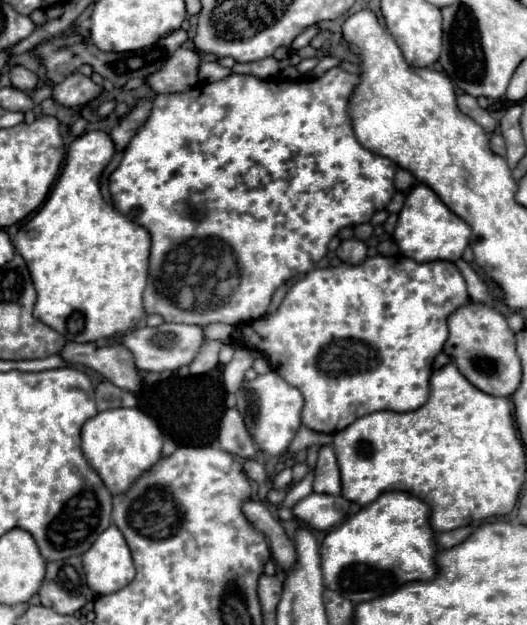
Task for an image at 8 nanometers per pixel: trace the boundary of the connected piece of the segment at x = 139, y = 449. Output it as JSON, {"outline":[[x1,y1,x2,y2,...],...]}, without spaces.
{"outline":[[111,408,99,412,81,428,81,450,111,494,125,492,145,468,151,468,161,458,161,446,163,434,159,426,139,408]]}

